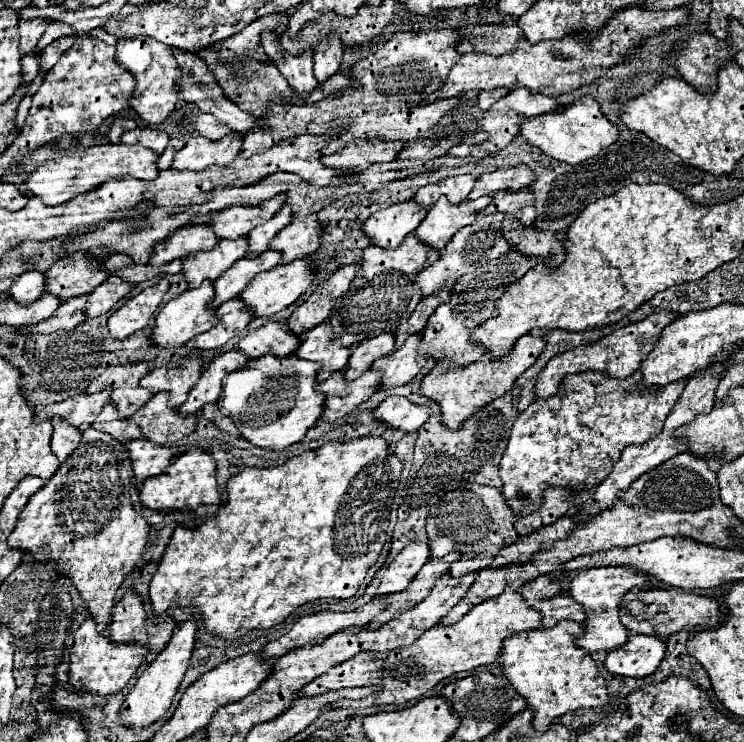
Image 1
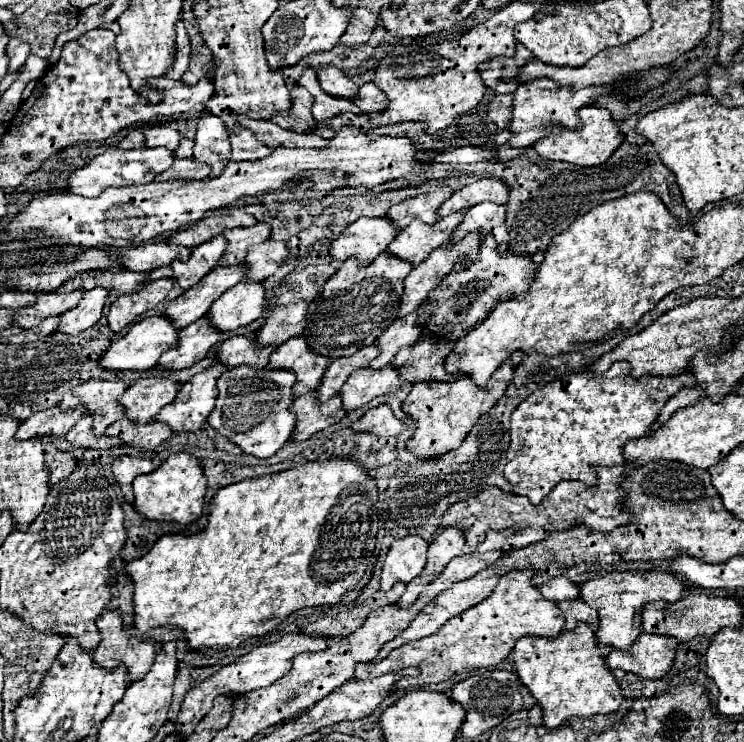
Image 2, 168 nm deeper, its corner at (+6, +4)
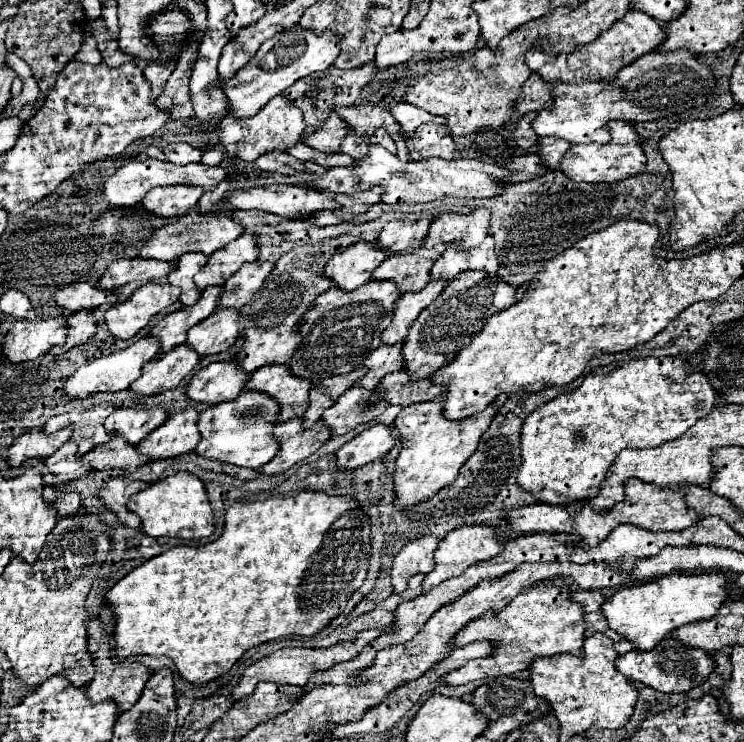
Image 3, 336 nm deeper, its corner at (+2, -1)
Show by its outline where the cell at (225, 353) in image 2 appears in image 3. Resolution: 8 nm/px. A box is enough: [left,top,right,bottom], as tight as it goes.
[187,359,251,405]

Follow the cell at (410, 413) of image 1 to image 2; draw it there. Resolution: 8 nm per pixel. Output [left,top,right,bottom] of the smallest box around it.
[351,406,407,436]

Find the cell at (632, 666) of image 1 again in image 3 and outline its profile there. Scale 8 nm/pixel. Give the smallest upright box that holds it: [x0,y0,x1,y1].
[615,637,715,693]

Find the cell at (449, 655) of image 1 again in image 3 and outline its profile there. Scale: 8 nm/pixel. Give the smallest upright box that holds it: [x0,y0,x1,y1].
[441,583,583,685]

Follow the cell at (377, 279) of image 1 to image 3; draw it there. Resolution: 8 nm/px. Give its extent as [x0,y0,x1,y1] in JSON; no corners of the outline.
[289,281,401,383]

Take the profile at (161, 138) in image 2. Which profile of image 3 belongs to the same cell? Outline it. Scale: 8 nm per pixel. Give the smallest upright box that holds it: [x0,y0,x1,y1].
[163,143,201,165]

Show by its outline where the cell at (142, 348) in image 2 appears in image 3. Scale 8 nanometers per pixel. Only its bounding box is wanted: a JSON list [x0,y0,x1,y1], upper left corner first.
[63,335,159,397]

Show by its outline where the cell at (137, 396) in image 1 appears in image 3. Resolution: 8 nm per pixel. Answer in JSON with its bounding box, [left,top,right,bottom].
[43,401,115,455]

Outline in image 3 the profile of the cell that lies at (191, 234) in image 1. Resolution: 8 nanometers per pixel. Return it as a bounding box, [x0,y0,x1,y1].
[99,259,174,289]

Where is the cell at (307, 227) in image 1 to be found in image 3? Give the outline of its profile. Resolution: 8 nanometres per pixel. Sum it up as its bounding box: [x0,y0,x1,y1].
[219,261,275,307]

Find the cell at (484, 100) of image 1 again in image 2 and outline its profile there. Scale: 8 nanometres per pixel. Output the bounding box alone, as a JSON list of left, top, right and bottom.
[489,94,513,130]

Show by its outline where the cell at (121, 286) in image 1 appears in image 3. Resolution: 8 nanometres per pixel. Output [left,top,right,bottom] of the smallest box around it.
[49,309,99,355]

